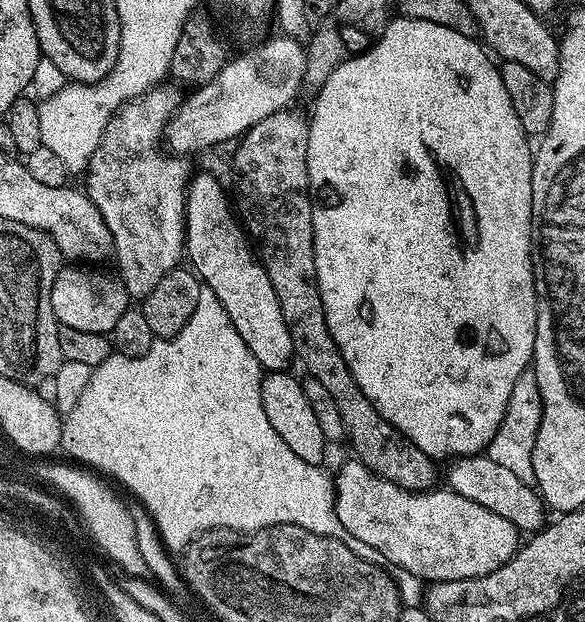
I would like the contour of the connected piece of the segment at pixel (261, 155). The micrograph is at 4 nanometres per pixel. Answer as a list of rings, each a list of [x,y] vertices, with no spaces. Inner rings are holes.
[[[290,107],[275,111],[275,115],[267,115],[267,119],[263,119],[259,123],[255,123],[243,136],[236,142],[237,150],[233,153],[233,169],[237,172],[237,197],[235,193],[235,212],[252,244],[255,246],[255,252],[261,262],[261,266],[267,271],[267,279],[271,279],[271,287],[275,287],[275,295],[279,299],[279,307],[283,311],[283,319],[287,323],[287,327],[291,331],[291,343],[293,344],[294,358],[306,370],[308,376],[323,383],[327,387],[328,393],[335,399],[335,404],[339,407],[339,413],[343,419],[343,427],[347,434],[347,441],[353,444],[356,460],[366,465],[371,472],[378,473],[383,479],[387,479],[391,483],[395,483],[399,487],[403,487],[412,493],[424,493],[427,489],[432,489],[438,484],[439,469],[435,466],[434,458],[429,457],[423,451],[419,451],[419,447],[415,447],[415,443],[411,443],[411,439],[407,439],[395,427],[391,427],[391,423],[387,423],[387,419],[383,419],[383,415],[379,415],[379,411],[375,411],[375,407],[371,403],[371,399],[367,399],[367,395],[363,395],[363,391],[359,391],[359,383],[355,383],[355,379],[351,375],[351,371],[347,367],[347,363],[343,359],[343,355],[339,355],[339,351],[335,347],[335,339],[331,339],[331,331],[327,327],[327,319],[323,315],[323,303],[321,296],[317,290],[315,281],[315,243],[313,242],[313,198],[309,191],[309,176],[307,175],[307,139],[309,138],[309,122],[306,114],[296,113],[296,108]]]

